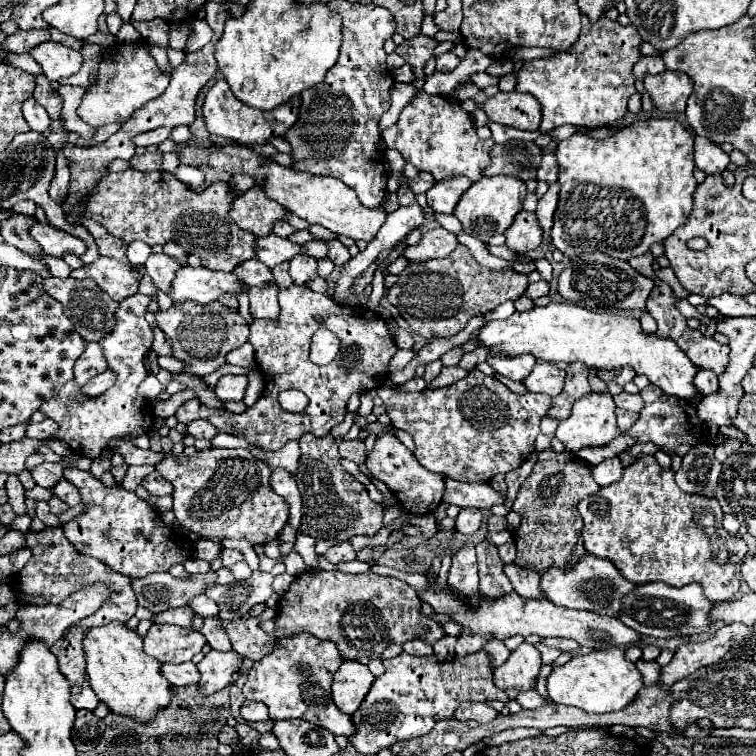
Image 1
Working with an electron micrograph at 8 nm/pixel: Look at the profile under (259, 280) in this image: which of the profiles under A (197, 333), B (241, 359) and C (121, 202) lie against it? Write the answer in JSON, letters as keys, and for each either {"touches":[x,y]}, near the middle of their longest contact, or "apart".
{"A":"apart","B":"apart","C":{"touches":[242,263]}}

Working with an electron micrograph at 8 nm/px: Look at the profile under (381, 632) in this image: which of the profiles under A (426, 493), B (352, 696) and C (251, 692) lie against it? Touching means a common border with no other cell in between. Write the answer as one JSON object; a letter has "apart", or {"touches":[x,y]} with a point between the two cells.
{"A":"apart","B":{"touches":[350,660]},"C":{"touches":[318,637]}}

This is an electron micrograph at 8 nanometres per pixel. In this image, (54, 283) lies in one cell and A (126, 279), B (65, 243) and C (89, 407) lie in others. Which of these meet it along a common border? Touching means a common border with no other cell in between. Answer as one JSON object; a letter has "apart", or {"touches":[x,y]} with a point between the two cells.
{"A":{"touches":[96,284]},"B":"apart","C":{"touches":[114,322]}}

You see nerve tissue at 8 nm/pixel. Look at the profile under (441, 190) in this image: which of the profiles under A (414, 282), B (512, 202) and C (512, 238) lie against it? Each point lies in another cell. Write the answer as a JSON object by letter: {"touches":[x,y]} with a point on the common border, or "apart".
{"A":"apart","B":{"touches":[461,196]},"C":"apart"}

